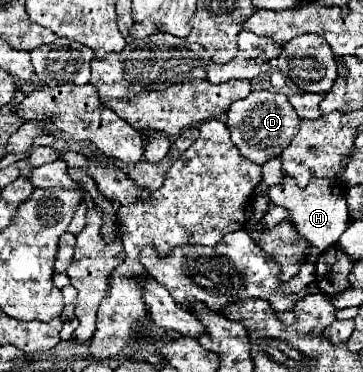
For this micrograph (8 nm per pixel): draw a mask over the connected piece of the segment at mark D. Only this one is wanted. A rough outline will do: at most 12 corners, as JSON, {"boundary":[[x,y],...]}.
{"boundary":[[253,90],[227,112],[239,154],[279,158],[301,118],[281,92]]}

